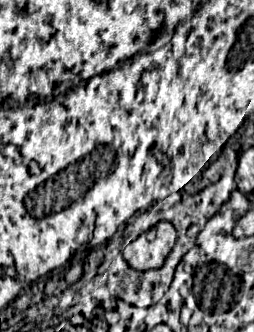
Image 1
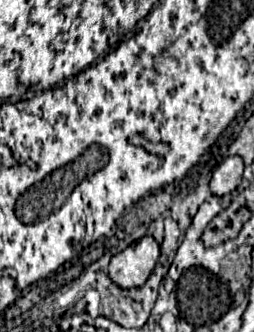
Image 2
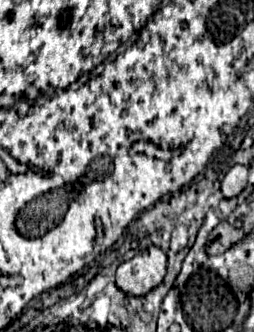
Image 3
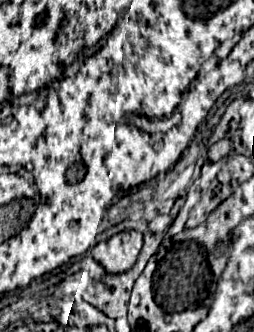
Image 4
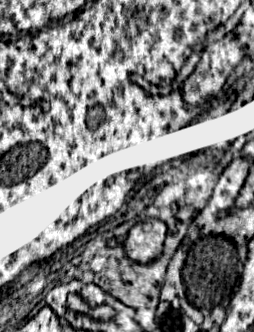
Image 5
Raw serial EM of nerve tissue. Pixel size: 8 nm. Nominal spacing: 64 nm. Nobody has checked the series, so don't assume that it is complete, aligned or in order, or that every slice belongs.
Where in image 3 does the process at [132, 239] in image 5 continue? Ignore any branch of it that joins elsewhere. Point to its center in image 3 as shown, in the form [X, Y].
[138, 277]

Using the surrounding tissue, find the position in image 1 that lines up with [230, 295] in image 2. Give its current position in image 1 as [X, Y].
[241, 288]

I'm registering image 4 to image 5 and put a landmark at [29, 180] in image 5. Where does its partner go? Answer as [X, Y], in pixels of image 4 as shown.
[9, 241]

